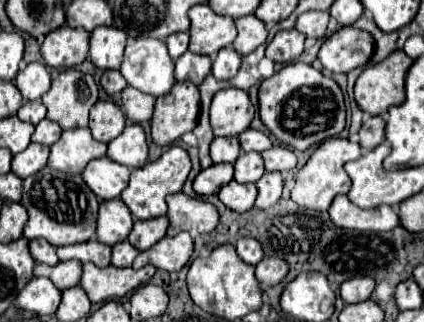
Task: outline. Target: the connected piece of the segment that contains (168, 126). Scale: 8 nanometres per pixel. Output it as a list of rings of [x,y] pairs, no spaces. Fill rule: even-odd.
[[[176,82],[172,90],[158,98],[152,116],[152,140],[170,146],[184,132],[194,130],[200,112],[200,92],[192,82]]]

